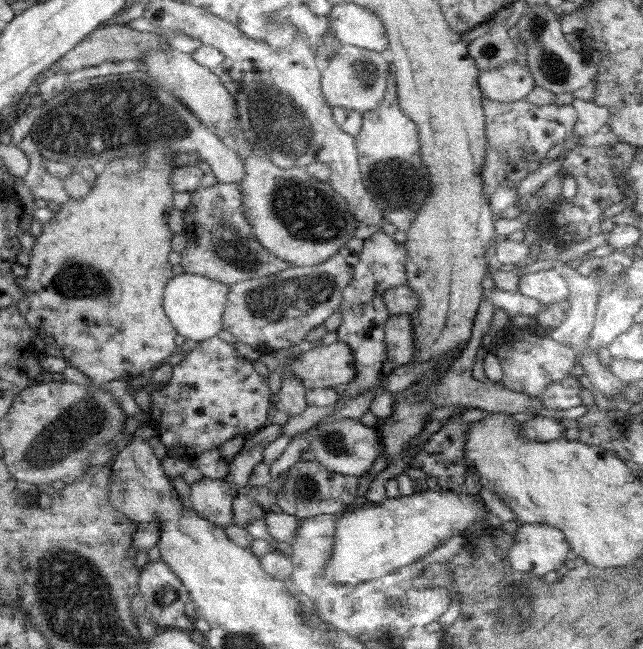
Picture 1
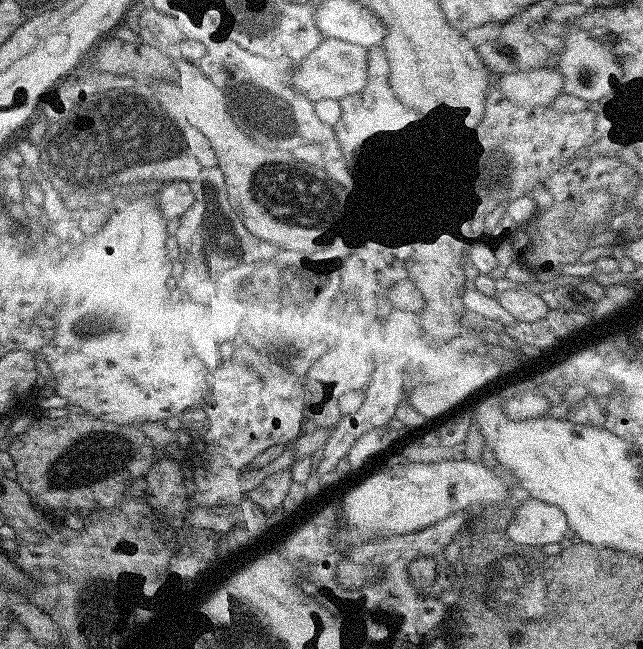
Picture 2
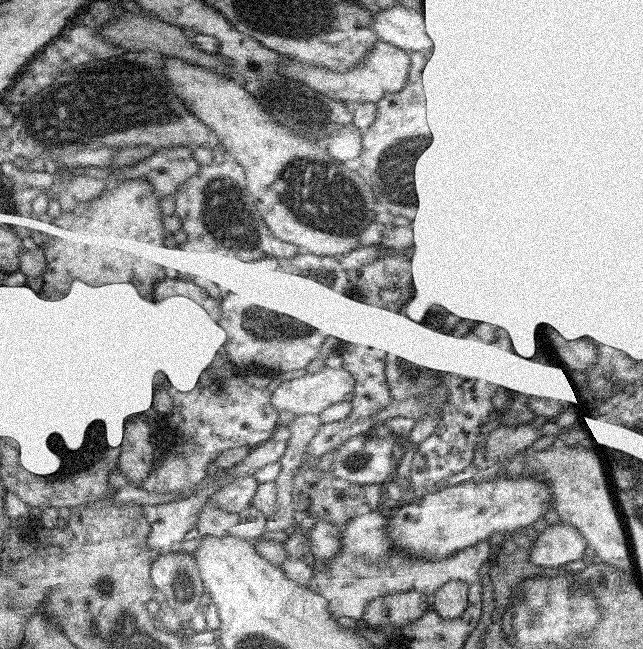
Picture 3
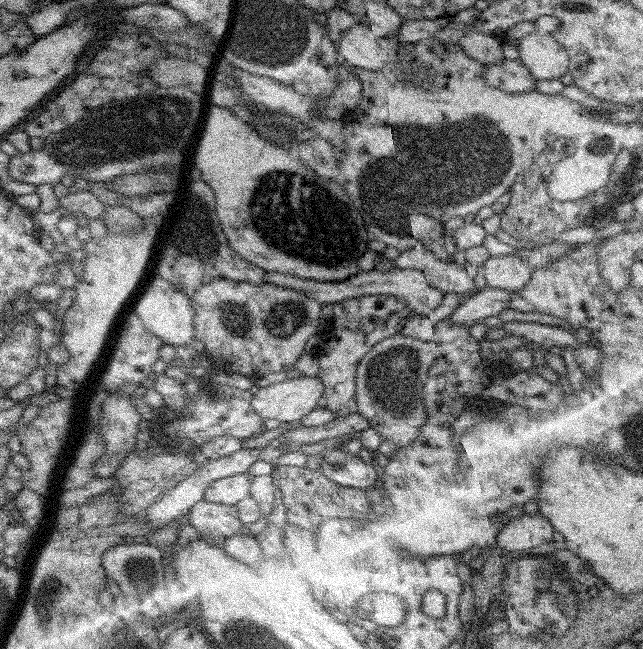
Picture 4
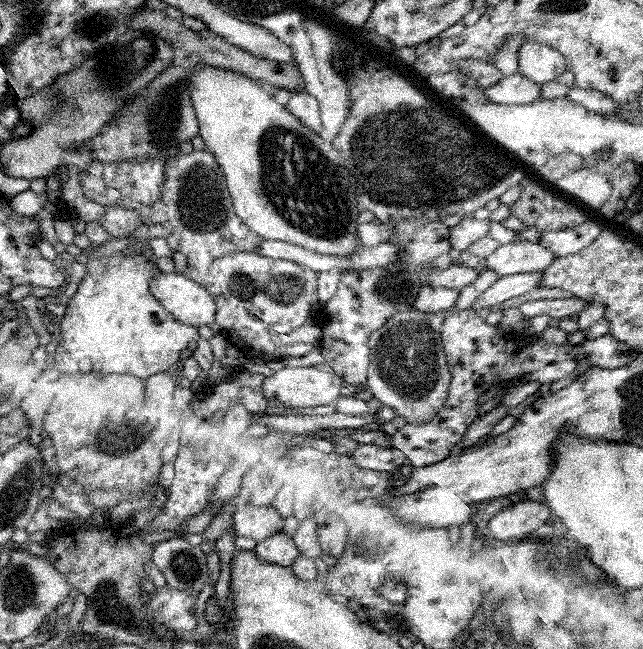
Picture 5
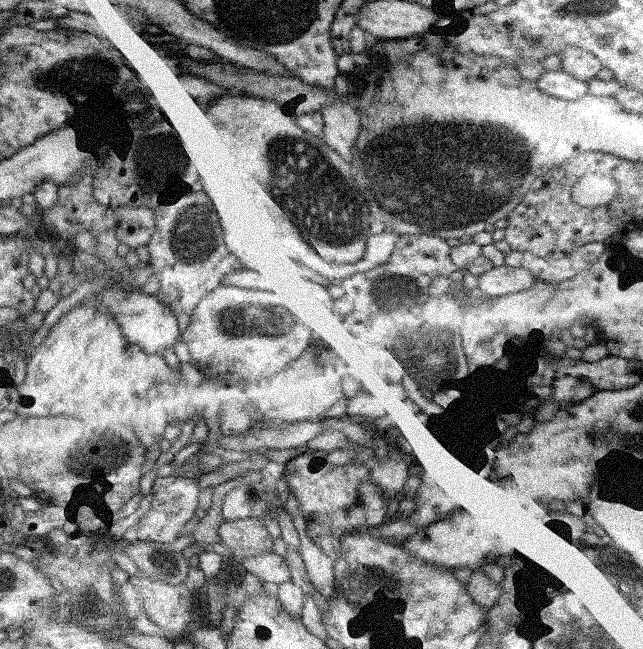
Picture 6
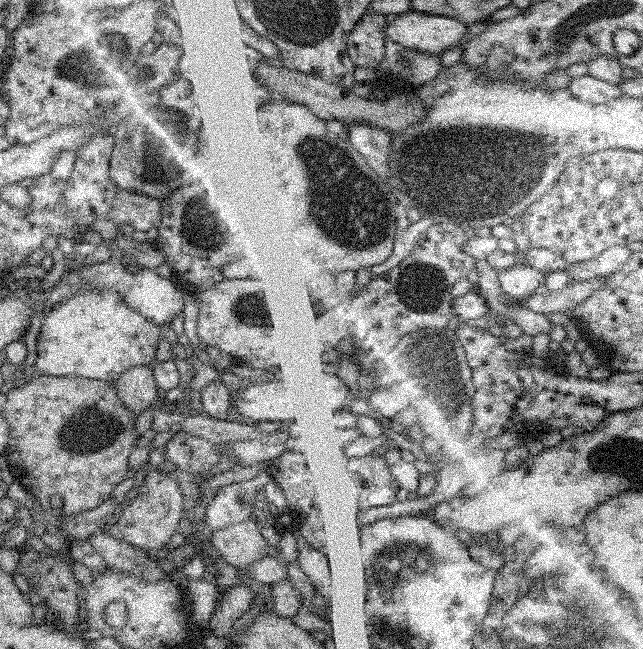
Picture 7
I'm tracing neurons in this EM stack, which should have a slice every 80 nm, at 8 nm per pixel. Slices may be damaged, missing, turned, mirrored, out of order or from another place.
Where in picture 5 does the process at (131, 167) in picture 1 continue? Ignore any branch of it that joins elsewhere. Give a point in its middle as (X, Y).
(115, 325)

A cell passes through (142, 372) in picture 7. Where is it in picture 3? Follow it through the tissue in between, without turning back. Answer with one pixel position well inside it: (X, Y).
(136, 465)

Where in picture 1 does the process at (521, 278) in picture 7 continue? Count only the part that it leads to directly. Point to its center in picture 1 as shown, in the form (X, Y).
(548, 287)

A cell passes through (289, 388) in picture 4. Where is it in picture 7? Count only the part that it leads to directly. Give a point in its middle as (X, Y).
(283, 402)

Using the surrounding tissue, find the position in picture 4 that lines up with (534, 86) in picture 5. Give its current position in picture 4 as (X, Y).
(540, 80)

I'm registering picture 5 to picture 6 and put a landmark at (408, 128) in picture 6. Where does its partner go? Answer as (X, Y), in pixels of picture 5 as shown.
(406, 111)

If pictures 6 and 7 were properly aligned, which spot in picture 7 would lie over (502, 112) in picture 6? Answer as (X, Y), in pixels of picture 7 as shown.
(525, 114)

